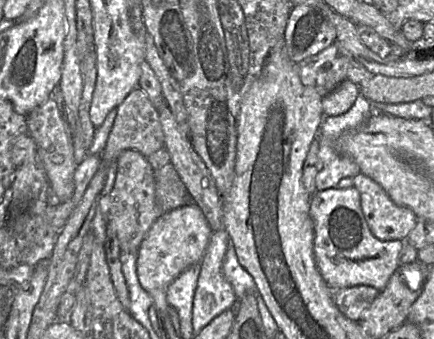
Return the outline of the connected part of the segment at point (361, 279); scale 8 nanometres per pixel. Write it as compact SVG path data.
M325 189L311 198L310 216L314 226L313 252L316 266L331 289L367 285L382 291L400 265L400 252L404 240L381 241L370 231L360 205L359 191L348 189Z

